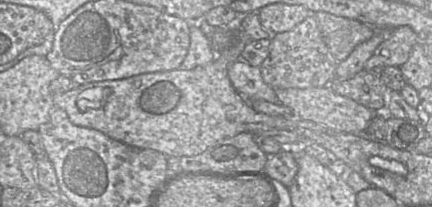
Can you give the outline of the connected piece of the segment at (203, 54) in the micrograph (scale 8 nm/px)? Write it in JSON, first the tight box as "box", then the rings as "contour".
{"box":[162,26,214,70],"contour":[[[200,26],[190,28],[190,46],[186,56],[177,63],[164,64],[162,70],[193,69],[205,66],[214,61],[213,48],[208,47],[208,37],[205,37]]]}

